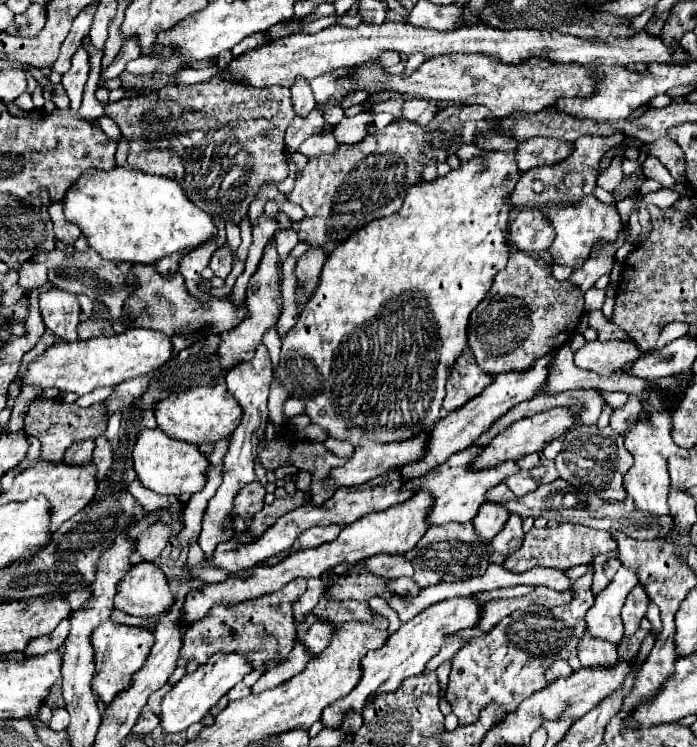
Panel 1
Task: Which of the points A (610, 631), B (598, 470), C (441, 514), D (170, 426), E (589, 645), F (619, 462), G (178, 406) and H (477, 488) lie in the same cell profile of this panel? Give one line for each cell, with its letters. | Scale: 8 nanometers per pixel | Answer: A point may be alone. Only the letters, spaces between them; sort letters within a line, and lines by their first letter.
A
B F
C H
D G
E

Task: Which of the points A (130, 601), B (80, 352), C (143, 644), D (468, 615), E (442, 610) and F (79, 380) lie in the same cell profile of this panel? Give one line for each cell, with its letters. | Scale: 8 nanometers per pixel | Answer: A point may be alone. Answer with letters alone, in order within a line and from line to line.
A
B F
C
D E

